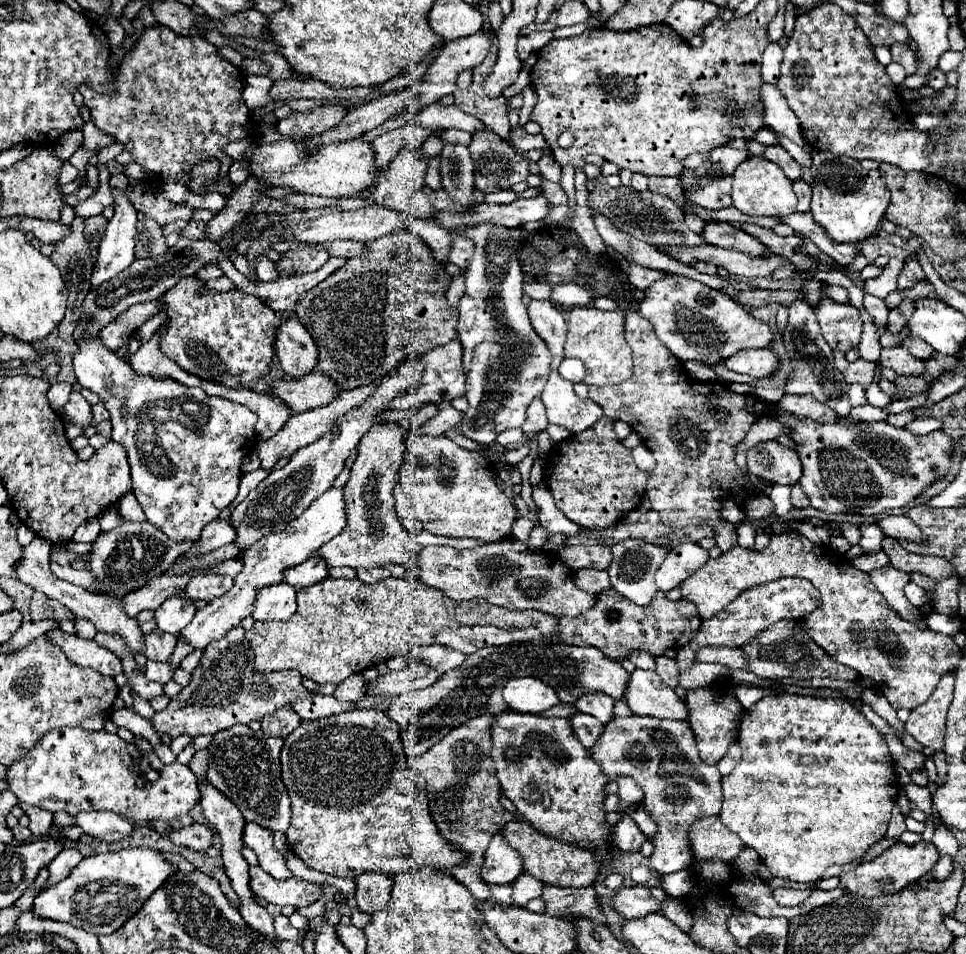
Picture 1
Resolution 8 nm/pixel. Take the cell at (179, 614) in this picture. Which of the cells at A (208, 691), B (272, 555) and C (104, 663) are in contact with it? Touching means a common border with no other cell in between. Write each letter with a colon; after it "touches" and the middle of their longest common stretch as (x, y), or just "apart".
A: apart
B: touches (188, 624)
C: apart

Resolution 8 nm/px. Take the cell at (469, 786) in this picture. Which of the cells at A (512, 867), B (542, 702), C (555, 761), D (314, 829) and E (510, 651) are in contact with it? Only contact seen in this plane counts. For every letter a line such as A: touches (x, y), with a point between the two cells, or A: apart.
A: touches (483, 855)
B: apart
C: touches (491, 757)
D: touches (450, 843)
E: touches (454, 728)

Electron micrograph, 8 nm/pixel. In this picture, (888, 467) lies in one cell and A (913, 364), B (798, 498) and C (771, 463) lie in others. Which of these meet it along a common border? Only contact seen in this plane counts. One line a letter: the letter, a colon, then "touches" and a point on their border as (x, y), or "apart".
A: apart
B: touches (804, 493)
C: touches (801, 464)

